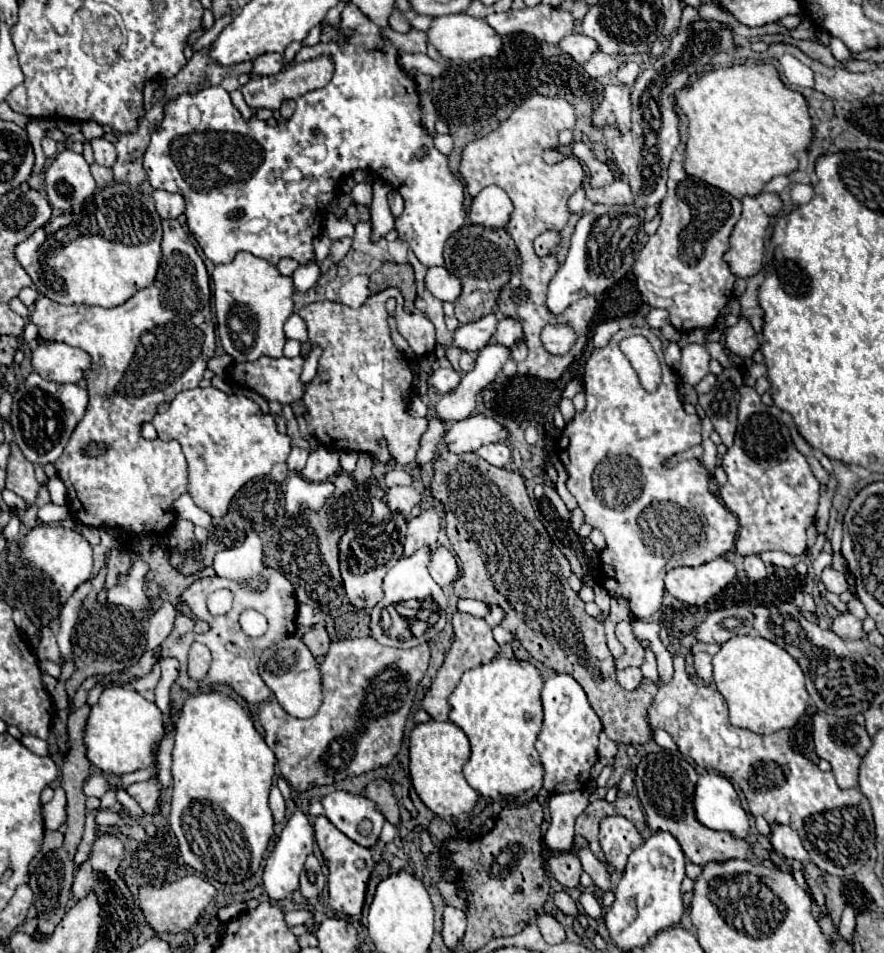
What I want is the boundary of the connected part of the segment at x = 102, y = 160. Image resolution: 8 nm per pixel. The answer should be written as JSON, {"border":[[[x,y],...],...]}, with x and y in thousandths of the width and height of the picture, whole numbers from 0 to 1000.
{"border":[[[105,146],[103,152],[105,152],[105,161],[107,161],[107,171],[110,173],[119,173],[119,175],[128,175],[130,173],[132,161],[130,161],[130,154],[128,154],[126,148]]]}

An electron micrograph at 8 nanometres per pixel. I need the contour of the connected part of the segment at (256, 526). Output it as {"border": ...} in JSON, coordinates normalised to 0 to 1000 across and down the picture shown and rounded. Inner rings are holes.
{"border":[[[381,498],[381,513],[368,526],[363,536],[343,532],[336,540],[322,542],[320,532],[322,517],[313,505],[307,501],[293,501],[282,505],[261,526],[257,540],[241,545],[236,553],[236,563],[232,570],[218,570],[207,582],[207,591],[200,595],[207,603],[221,603],[232,595],[241,593],[245,578],[268,574],[275,570],[282,557],[288,557],[298,568],[298,591],[300,595],[311,595],[331,614],[336,631],[347,633],[363,643],[374,641],[386,635],[388,610],[383,603],[383,566],[393,555],[402,555],[420,542],[420,522],[415,515],[399,509],[395,498]]]}

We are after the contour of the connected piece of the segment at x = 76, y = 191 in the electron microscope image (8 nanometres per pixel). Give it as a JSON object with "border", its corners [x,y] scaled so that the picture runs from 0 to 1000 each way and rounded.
{"border":[[[83,156],[69,158],[51,179],[51,200],[58,217],[80,221],[107,200],[101,171]]]}

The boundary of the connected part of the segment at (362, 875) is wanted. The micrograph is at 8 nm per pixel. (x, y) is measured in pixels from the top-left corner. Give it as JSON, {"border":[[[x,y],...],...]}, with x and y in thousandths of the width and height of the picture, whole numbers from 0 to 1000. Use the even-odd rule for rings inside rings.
{"border":[[[361,855],[356,859],[356,882],[370,903],[370,910],[372,910],[372,950],[381,956],[381,958],[388,958],[388,960],[395,960],[395,962],[402,962],[406,964],[408,962],[408,954],[411,954],[411,945],[413,945],[413,933],[415,933],[415,924],[417,924],[417,918],[420,918],[420,912],[422,912],[422,901],[420,901],[420,895],[417,891],[413,889],[406,889],[404,885],[397,885],[397,880],[393,880],[368,855]],[[404,901],[411,901],[413,903],[413,912],[404,912],[402,910],[402,903]]]}

